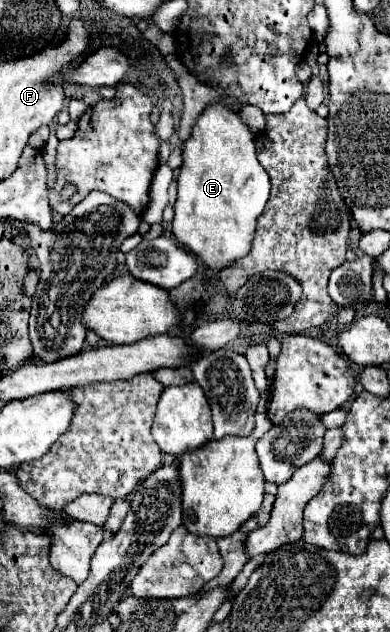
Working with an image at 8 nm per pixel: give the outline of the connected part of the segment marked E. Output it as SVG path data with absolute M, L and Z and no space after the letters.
M211 105L207 107L201 117L197 119L191 137L185 141L183 147L183 165L179 171L179 193L175 201L175 217L171 223L171 235L177 243L193 251L195 257L199 257L205 265L207 279L219 277L219 271L229 267L231 263L243 259L247 251L251 249L257 219L263 213L263 207L269 199L269 175L259 165L255 155L255 135L251 129L241 121L239 113L231 111L225 105Z

